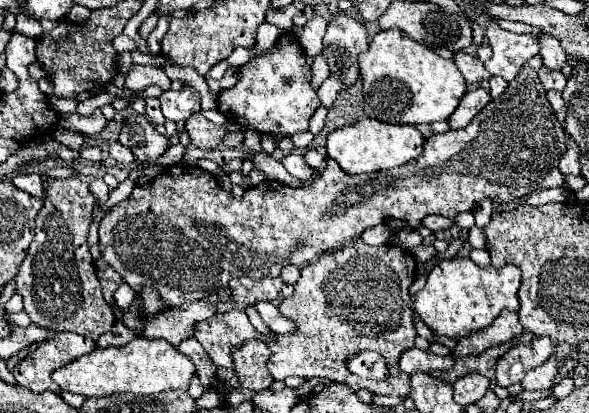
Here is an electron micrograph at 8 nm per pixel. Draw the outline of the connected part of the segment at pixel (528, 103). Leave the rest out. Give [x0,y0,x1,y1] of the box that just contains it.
[99,55,567,307]

